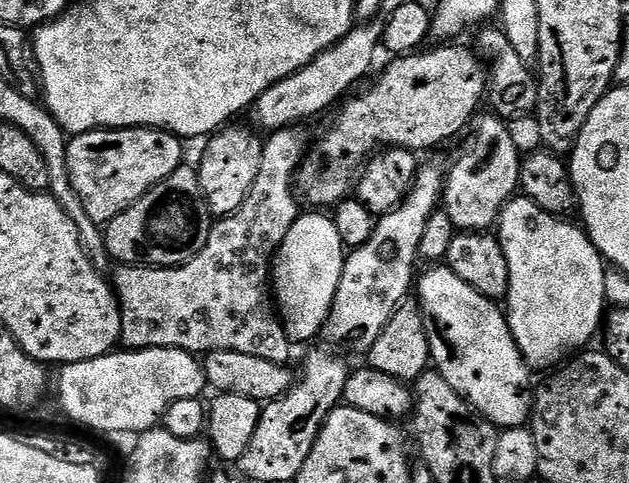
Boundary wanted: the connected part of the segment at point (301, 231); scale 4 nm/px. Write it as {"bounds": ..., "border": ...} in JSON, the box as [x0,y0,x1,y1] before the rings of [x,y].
{"bounds":[269,214,345,345],"border":[[[300,214],[295,219],[289,234],[285,234],[275,252],[269,277],[283,329],[296,345],[313,339],[326,329],[345,259],[345,246],[341,242],[341,234],[337,234],[334,219],[327,214],[311,215],[315,216]]]}

